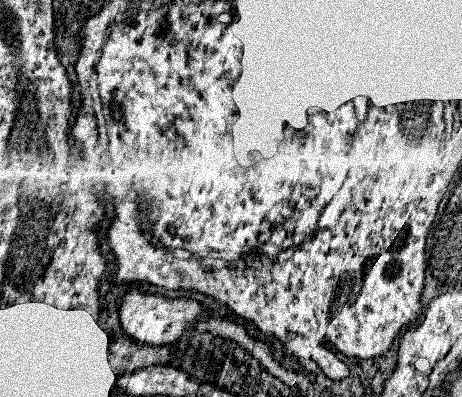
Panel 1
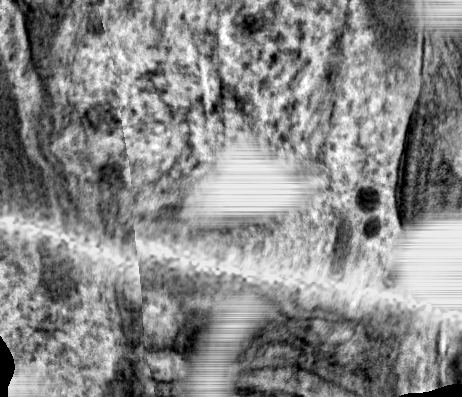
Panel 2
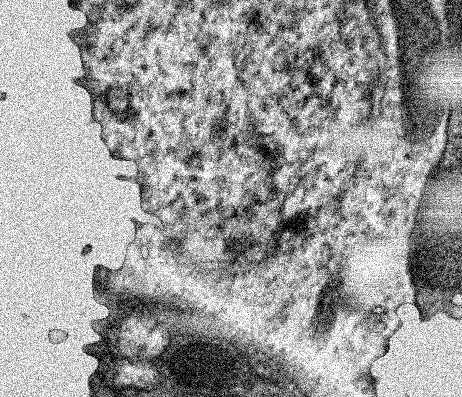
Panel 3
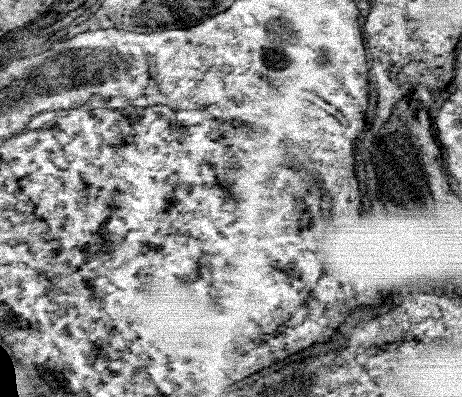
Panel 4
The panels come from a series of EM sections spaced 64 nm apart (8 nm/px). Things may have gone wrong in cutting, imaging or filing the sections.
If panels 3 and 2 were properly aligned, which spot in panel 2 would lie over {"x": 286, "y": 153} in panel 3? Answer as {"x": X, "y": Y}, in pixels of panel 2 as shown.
{"x": 261, "y": 114}

